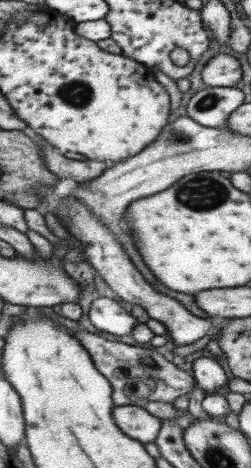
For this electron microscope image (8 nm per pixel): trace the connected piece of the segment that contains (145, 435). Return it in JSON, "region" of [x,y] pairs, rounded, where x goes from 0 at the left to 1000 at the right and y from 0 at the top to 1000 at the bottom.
{"region":[[[454,868],[446,893],[474,919],[570,951],[610,947],[625,936],[641,897],[546,868]]]}

